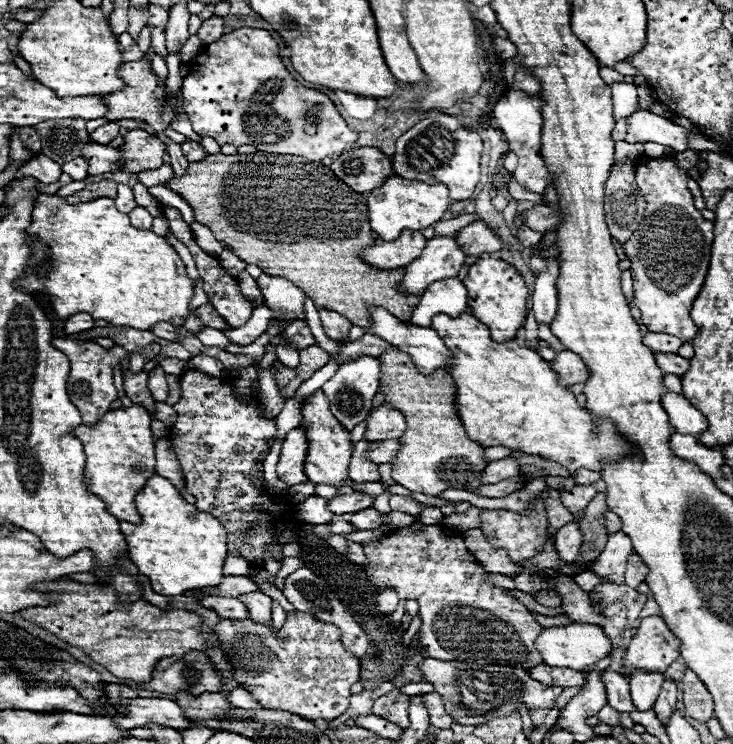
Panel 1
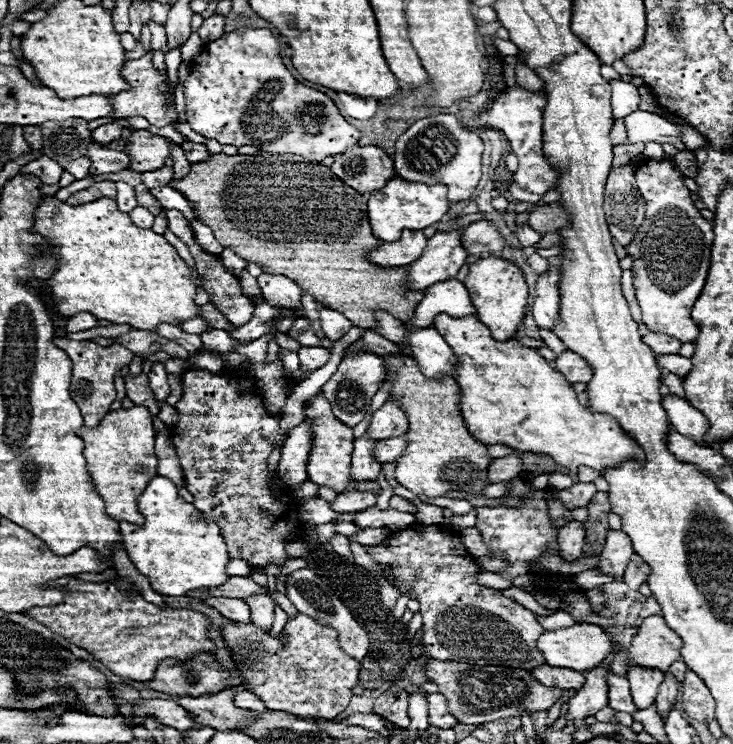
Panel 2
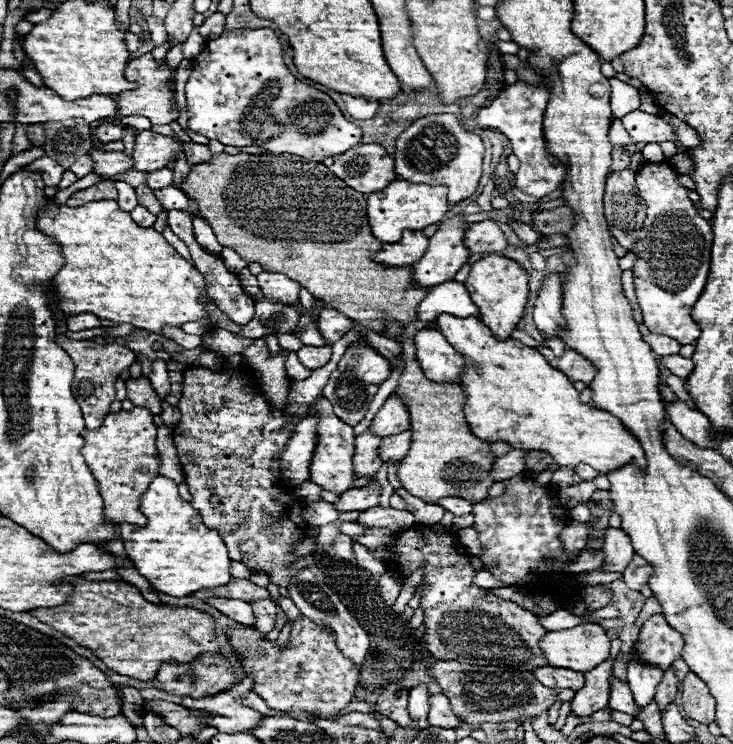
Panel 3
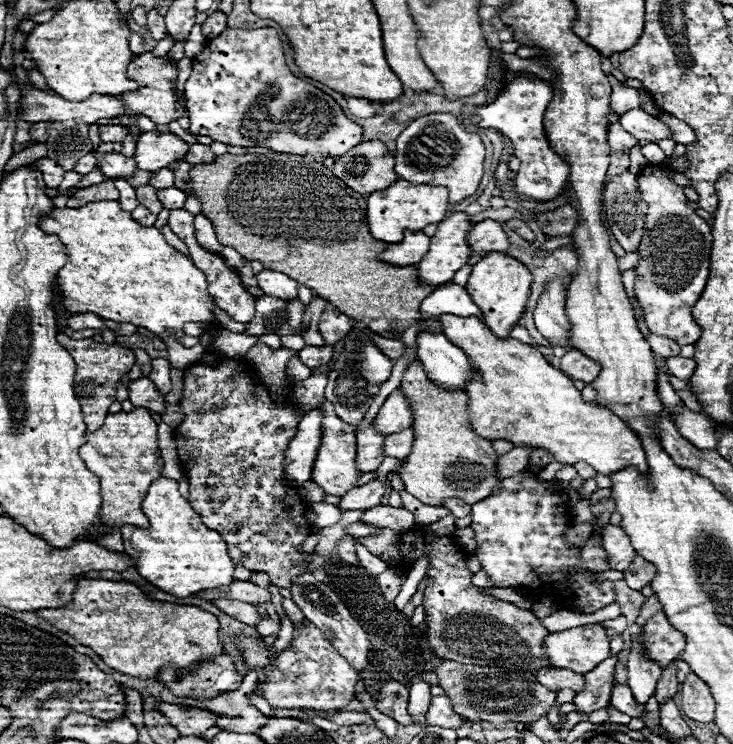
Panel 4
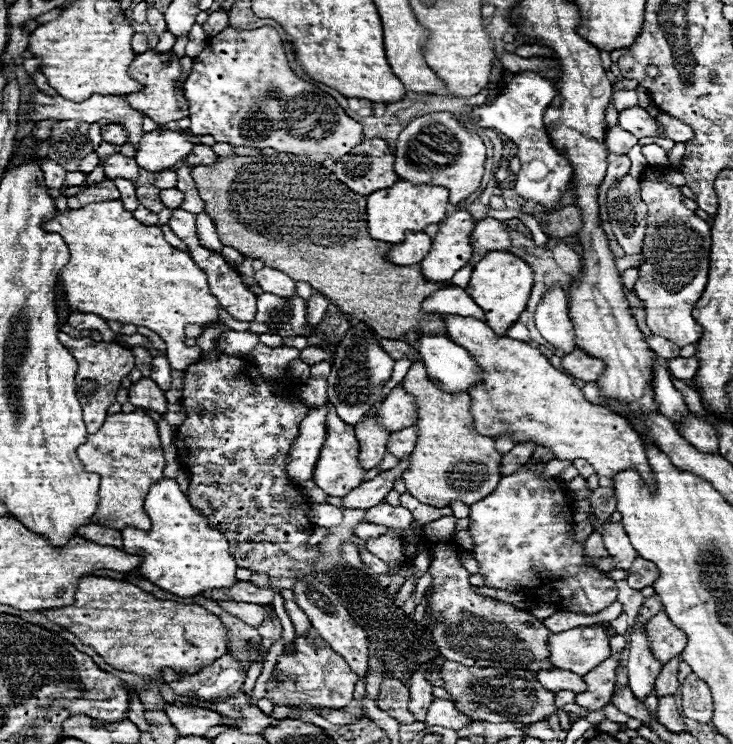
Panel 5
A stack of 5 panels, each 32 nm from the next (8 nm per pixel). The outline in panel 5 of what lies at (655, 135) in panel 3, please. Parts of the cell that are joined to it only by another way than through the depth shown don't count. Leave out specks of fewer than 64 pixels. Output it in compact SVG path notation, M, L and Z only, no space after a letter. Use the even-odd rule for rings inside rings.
M632 106L620 112L620 126L628 132L632 132L636 138L648 138L648 136L660 136L656 120L640 106Z

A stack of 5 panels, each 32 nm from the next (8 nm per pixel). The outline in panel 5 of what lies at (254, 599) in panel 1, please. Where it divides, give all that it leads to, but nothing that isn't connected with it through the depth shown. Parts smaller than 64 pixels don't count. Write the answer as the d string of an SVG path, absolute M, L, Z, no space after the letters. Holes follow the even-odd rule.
M270 620L270 622L264 622L258 626L262 638L270 638L272 642L278 642L282 638L282 626L280 626L280 620Z

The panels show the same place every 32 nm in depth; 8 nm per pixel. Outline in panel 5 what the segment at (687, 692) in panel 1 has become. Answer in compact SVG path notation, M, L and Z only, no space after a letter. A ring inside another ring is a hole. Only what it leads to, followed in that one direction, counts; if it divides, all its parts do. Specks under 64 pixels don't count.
M690 674L686 682L680 686L680 696L682 696L682 712L684 716L708 724L712 720L712 696L708 684L700 680L698 676Z

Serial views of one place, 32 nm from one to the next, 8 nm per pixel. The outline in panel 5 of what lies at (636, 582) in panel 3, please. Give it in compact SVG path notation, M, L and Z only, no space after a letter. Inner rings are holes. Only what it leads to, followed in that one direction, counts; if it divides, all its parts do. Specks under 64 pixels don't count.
M636 558L636 562L628 568L628 584L636 590L642 590L644 586L652 586L658 578L658 568L656 564L644 560L644 558Z

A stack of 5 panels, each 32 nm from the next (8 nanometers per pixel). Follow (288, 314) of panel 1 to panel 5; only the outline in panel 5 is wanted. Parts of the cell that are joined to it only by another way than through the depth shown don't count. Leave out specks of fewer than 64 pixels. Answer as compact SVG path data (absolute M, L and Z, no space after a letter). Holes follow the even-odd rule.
M262 268L256 272L256 282L264 292L272 292L276 296L292 296L296 294L296 282L288 278L284 272L274 268Z

